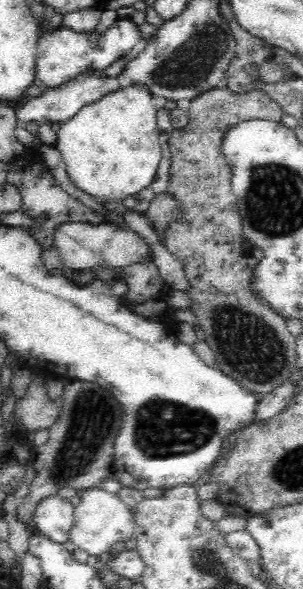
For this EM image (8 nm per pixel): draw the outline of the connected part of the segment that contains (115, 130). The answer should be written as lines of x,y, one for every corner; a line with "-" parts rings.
131,82
131,85
127,87
119,86
116,90
103,94
93,103
85,104
75,112
75,115
61,122
55,148
60,152
66,164
67,175
76,187
101,203
119,201
128,195
137,193
153,181
162,150
161,132
157,121
158,110
151,103
151,97
153,94
147,84

